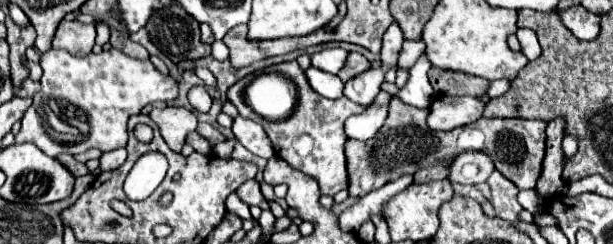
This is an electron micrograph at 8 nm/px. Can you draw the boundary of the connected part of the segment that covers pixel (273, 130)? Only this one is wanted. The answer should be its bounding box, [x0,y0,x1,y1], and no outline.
[227,62,365,194]

